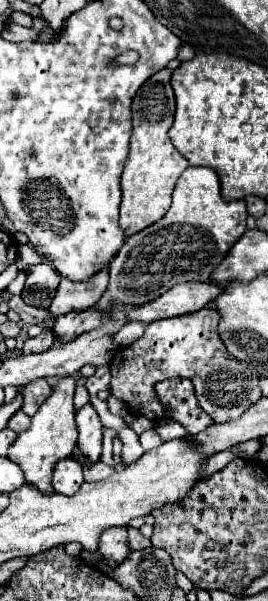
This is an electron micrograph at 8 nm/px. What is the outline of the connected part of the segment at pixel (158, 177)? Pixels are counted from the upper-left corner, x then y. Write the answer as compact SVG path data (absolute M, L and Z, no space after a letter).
M164 67L162 71L154 73L136 93L134 101L132 101L132 113L134 113L134 133L130 139L130 155L122 173L122 203L120 203L120 227L124 229L126 235L134 235L140 229L156 223L158 219L164 217L164 213L168 211L170 203L172 203L172 191L176 185L176 179L180 177L180 173L188 167L188 161L176 151L176 147L172 145L170 137L168 137L168 129L172 127L172 119L174 119L174 111L176 111L176 97L174 97L174 89L170 85L172 79L172 69Z

